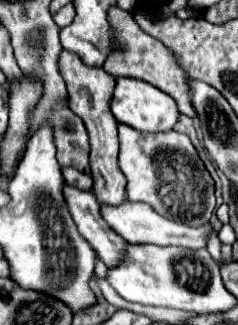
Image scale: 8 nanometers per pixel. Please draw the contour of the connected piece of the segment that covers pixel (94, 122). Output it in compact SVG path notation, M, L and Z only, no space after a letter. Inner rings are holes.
M62 50L60 62L58 62L60 74L64 74L64 82L68 86L68 96L70 96L70 110L78 114L86 127L90 136L90 168L92 168L92 192L96 194L100 204L120 204L126 200L126 178L118 168L116 162L116 150L118 150L118 138L116 138L116 118L110 110L112 98L112 88L116 86L116 76L108 74L104 68L96 66L84 66L80 62L78 54L72 54L70 50Z

